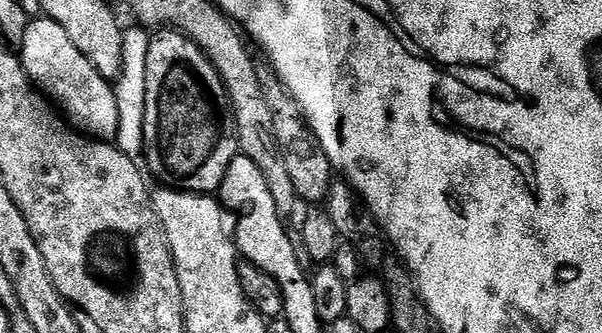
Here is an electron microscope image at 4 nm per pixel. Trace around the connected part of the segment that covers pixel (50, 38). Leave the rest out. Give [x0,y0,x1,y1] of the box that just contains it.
[20,18,118,142]

